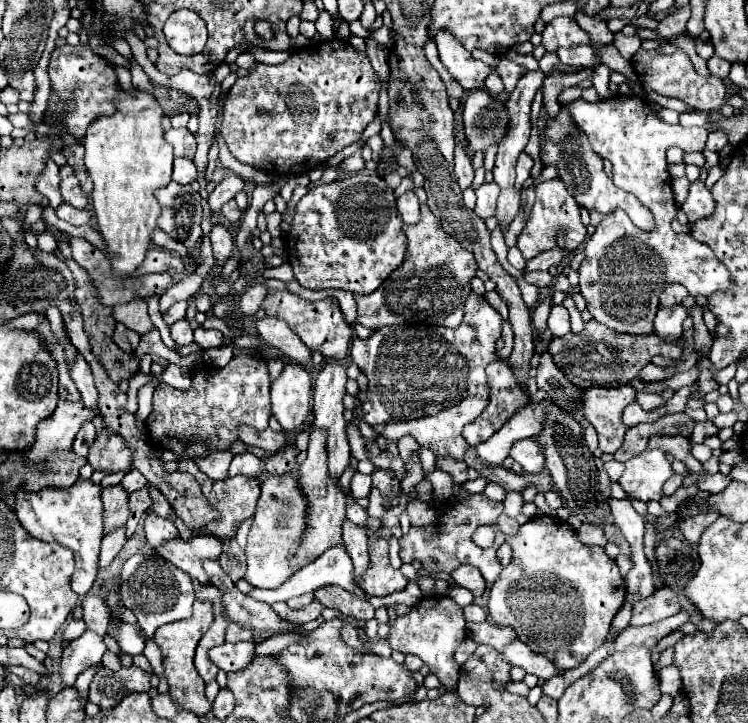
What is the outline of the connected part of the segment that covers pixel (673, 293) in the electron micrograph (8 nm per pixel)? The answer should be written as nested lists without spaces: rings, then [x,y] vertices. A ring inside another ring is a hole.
[[[669,284],[669,286],[661,292],[661,306],[675,306],[675,304],[679,304],[685,296],[689,296],[689,292],[687,292],[681,284]]]

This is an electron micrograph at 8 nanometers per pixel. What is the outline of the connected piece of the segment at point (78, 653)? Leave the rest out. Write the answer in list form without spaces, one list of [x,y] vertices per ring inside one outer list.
[[[83,632],[77,640],[73,640],[61,656],[59,662],[59,676],[63,680],[63,686],[73,686],[77,676],[85,672],[89,666],[95,666],[101,662],[107,646],[101,642],[101,636],[95,632]]]

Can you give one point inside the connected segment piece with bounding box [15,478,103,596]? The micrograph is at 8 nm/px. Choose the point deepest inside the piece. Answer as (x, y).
(73, 517)

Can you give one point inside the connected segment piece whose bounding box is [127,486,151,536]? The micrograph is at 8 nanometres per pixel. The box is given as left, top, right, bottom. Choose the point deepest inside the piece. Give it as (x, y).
(139, 502)

